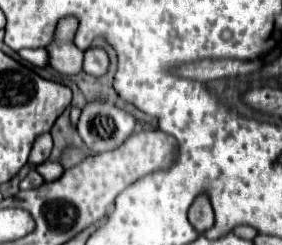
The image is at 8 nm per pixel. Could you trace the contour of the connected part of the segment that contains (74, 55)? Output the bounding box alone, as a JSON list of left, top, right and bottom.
[48,17,84,75]

